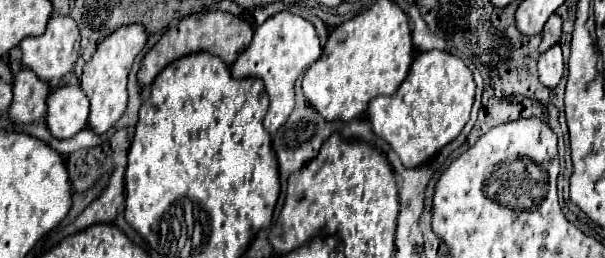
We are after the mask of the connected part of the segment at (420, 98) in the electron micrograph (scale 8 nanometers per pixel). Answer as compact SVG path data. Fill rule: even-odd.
M438 50L420 52L414 58L410 72L406 80L400 84L398 92L394 92L392 96L378 96L372 100L372 104L368 106L368 118L374 134L392 146L392 150L400 156L404 168L416 168L434 158L446 144L450 144L458 136L458 132L462 132L462 128L470 118L470 110L474 104L474 90L476 84L472 72L460 58Z

